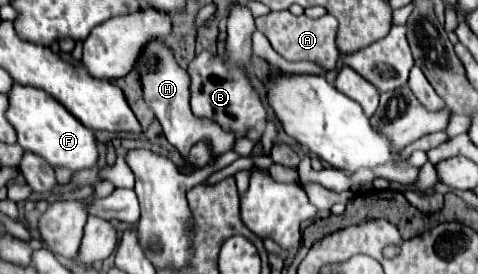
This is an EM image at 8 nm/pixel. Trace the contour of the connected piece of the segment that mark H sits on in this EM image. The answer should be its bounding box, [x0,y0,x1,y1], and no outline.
[135,39,235,157]

